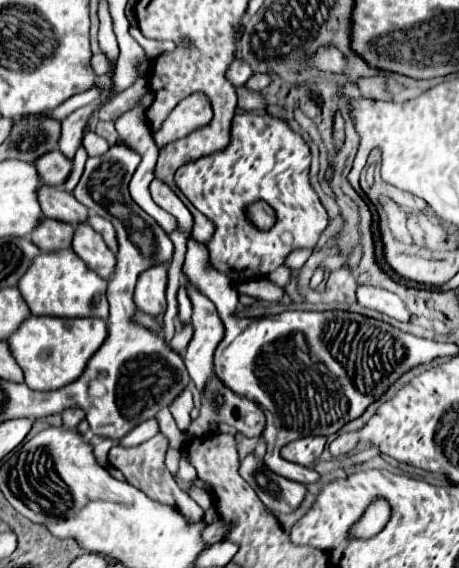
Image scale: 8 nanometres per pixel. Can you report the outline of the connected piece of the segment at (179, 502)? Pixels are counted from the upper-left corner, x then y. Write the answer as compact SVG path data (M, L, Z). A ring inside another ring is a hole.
M157 434L157 436L149 438L147 442L133 446L133 448L123 448L123 446L115 444L109 450L109 464L115 466L117 470L121 470L129 484L137 486L139 490L145 490L145 494L149 494L151 498L157 498L159 502L173 502L175 506L181 506L181 510L185 510L185 514L189 514L189 518L203 518L203 508L189 494L185 494L179 488L177 480L167 470L167 466L165 466L167 448L169 448L169 442L163 434Z

